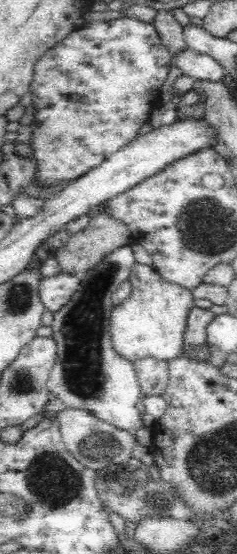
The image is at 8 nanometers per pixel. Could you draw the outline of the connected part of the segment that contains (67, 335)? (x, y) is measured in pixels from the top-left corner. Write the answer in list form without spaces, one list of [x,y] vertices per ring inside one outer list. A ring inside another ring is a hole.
[[[131,244],[116,248],[98,266],[86,272],[84,280],[72,298],[53,314],[51,327],[53,329],[52,337],[56,339],[57,358],[47,380],[50,395],[60,398],[67,409],[86,410],[98,417],[98,420],[103,420],[115,428],[132,433],[143,428],[143,412],[140,403],[141,397],[143,397],[142,387],[138,383],[133,363],[118,356],[113,349],[109,330],[111,314],[115,307],[112,300],[113,292],[118,290],[121,282],[129,278],[135,260]]]

